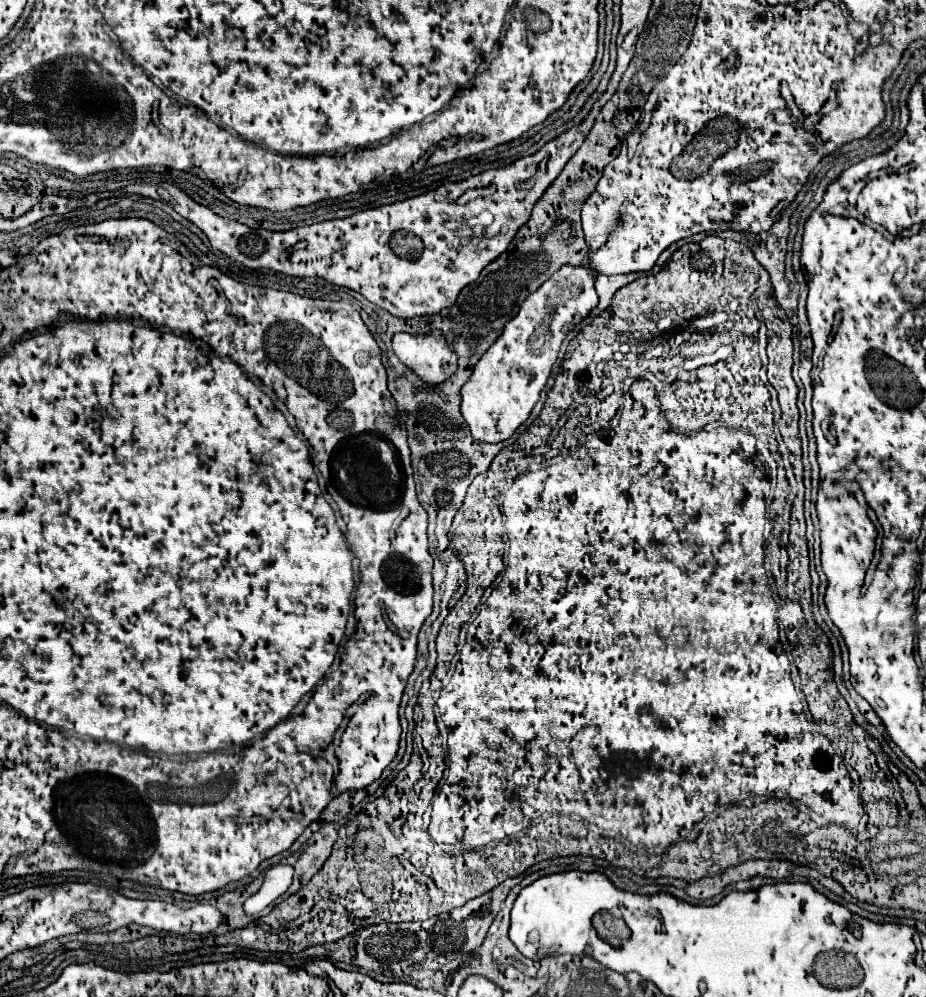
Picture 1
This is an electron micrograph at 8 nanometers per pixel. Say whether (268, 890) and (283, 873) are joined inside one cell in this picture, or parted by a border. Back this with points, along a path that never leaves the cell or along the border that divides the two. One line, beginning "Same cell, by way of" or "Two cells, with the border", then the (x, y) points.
Same cell, by way of (276, 882)

